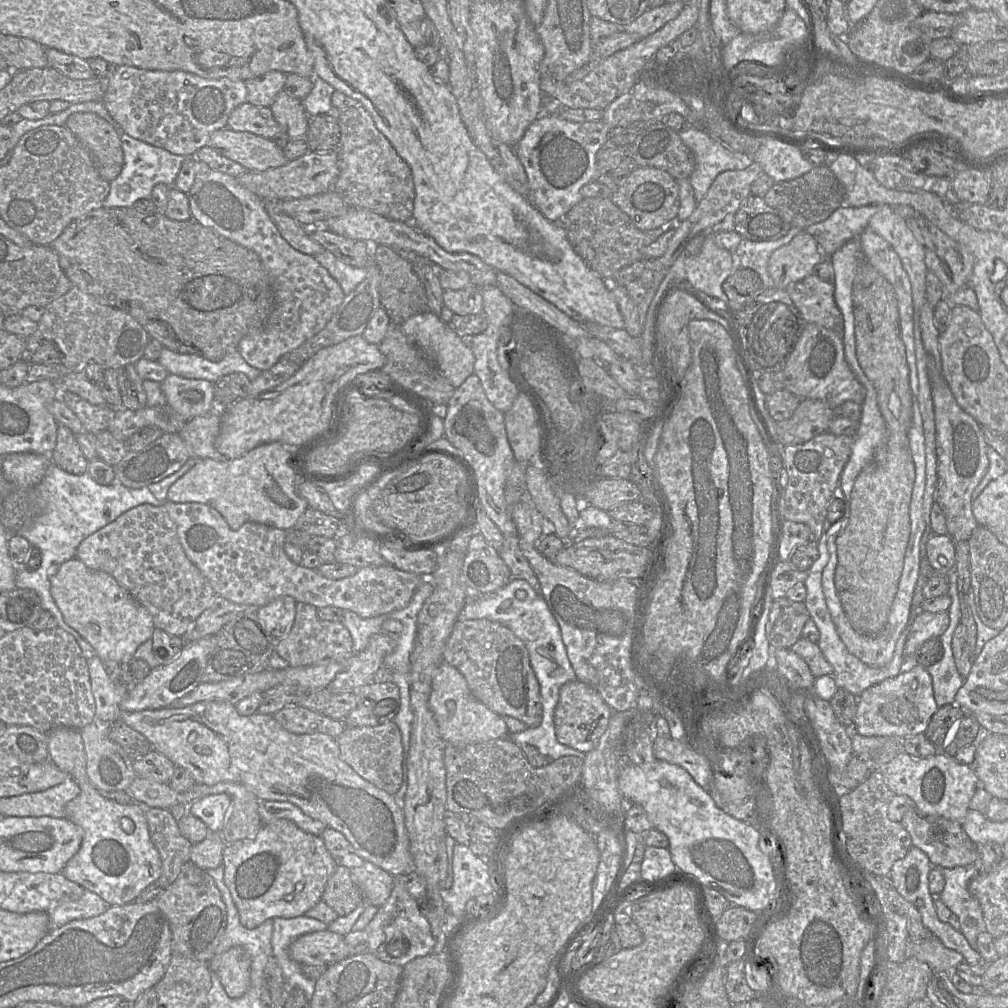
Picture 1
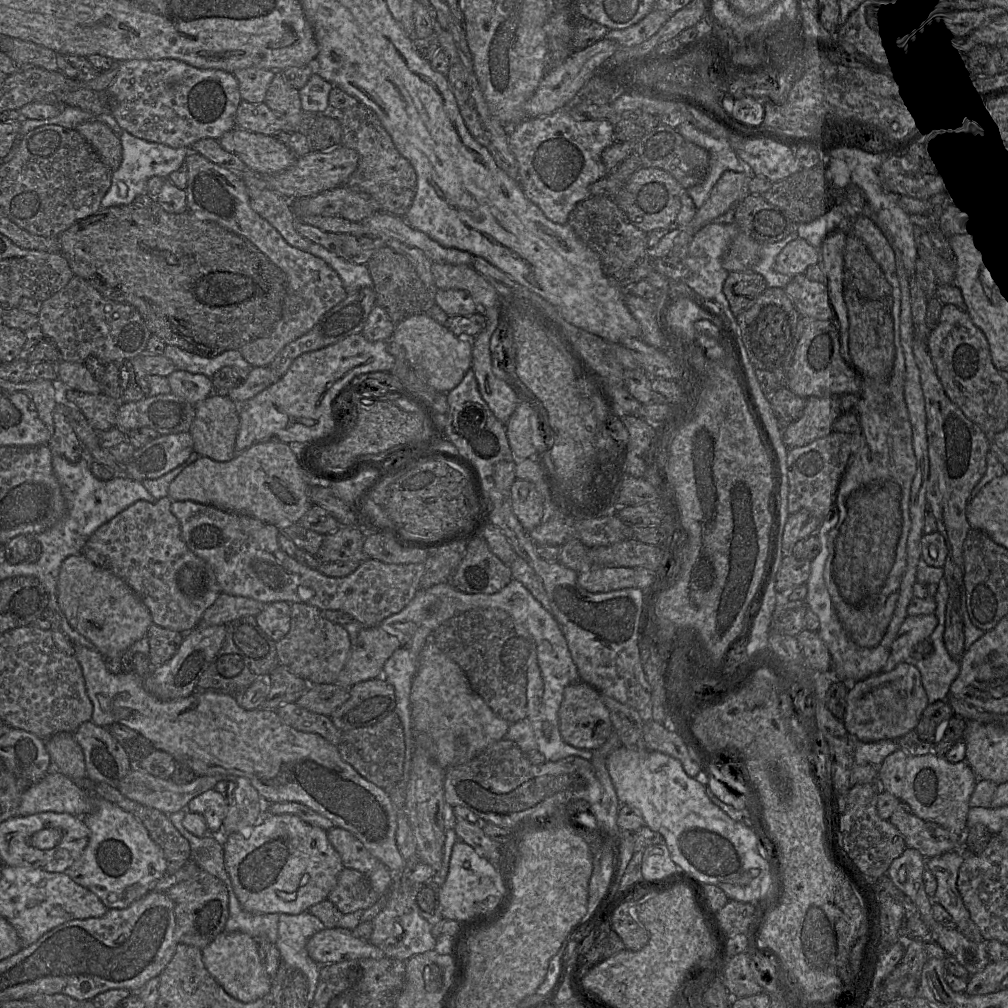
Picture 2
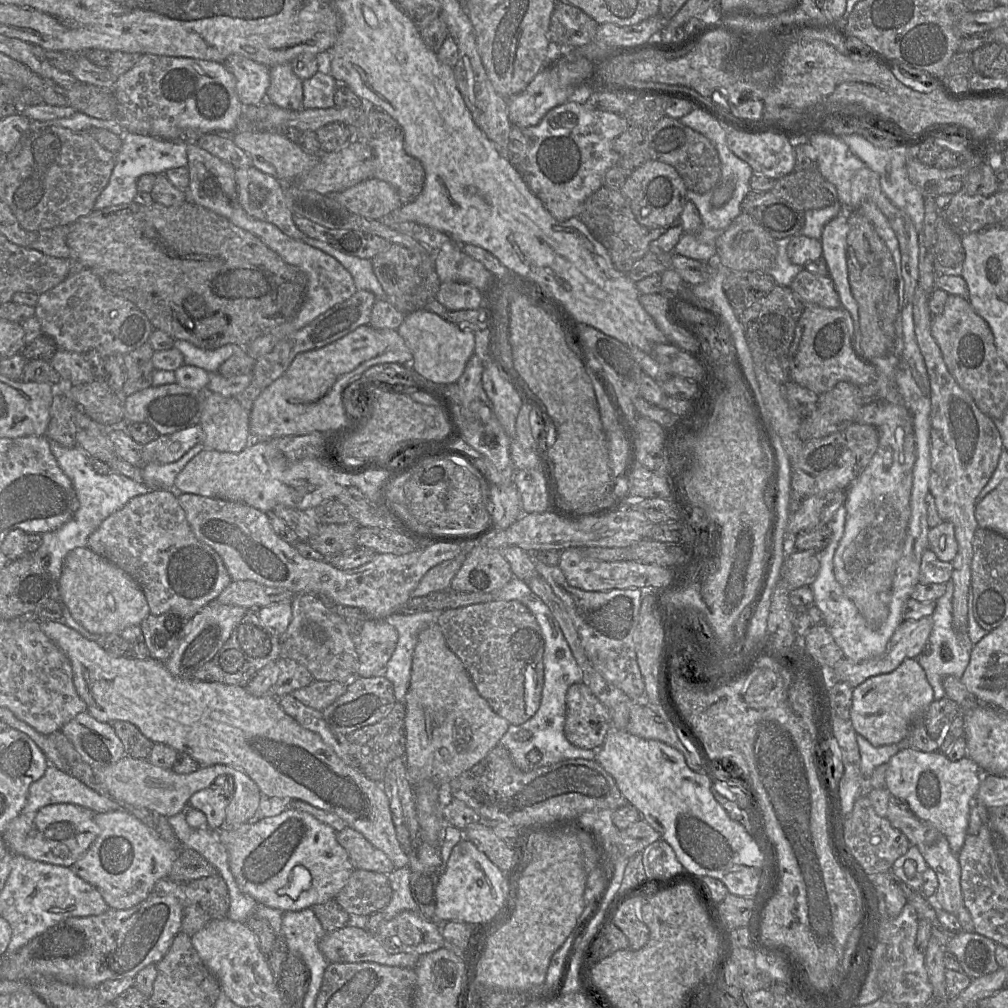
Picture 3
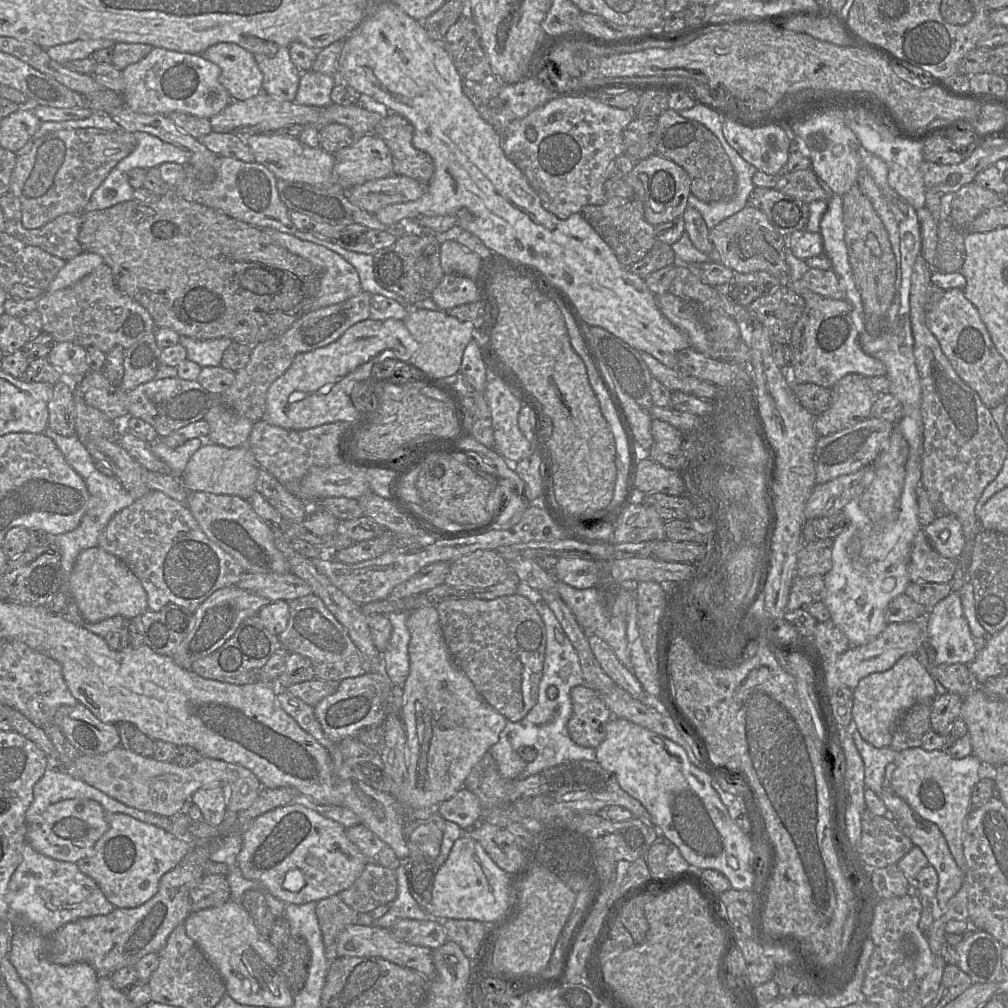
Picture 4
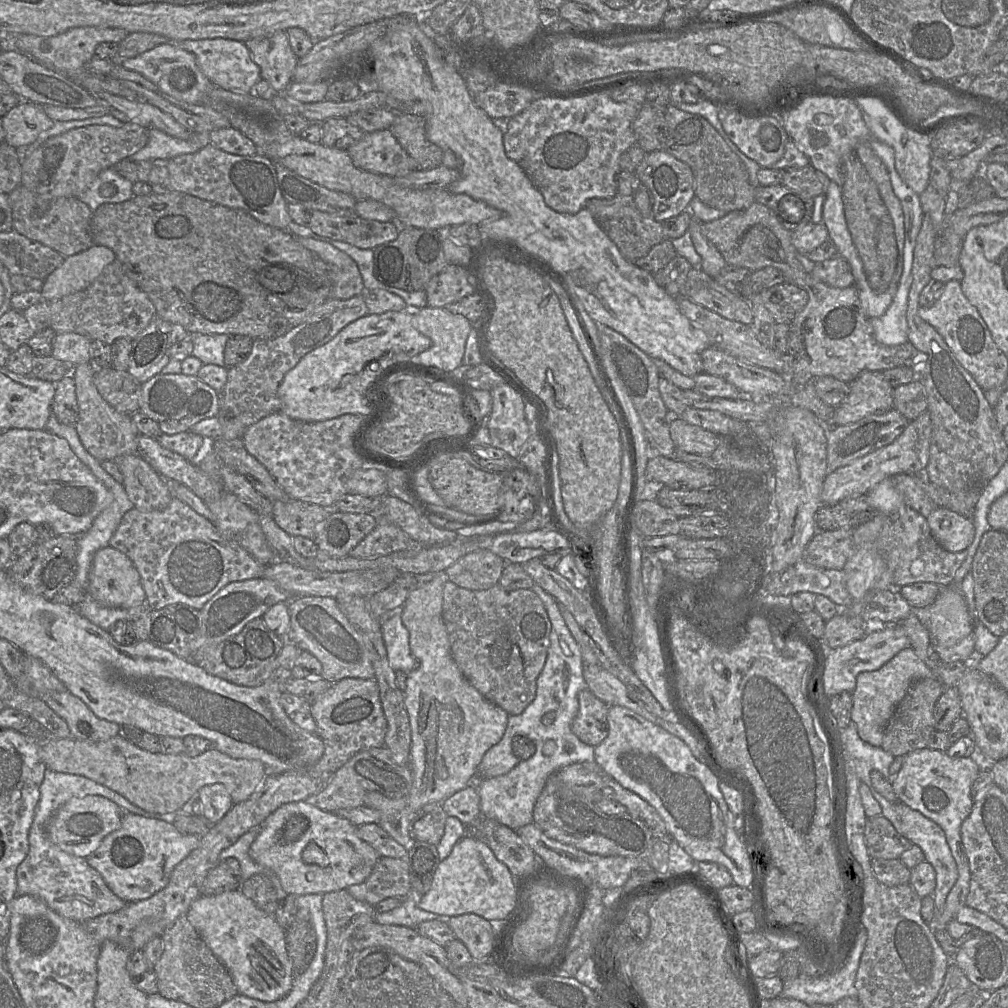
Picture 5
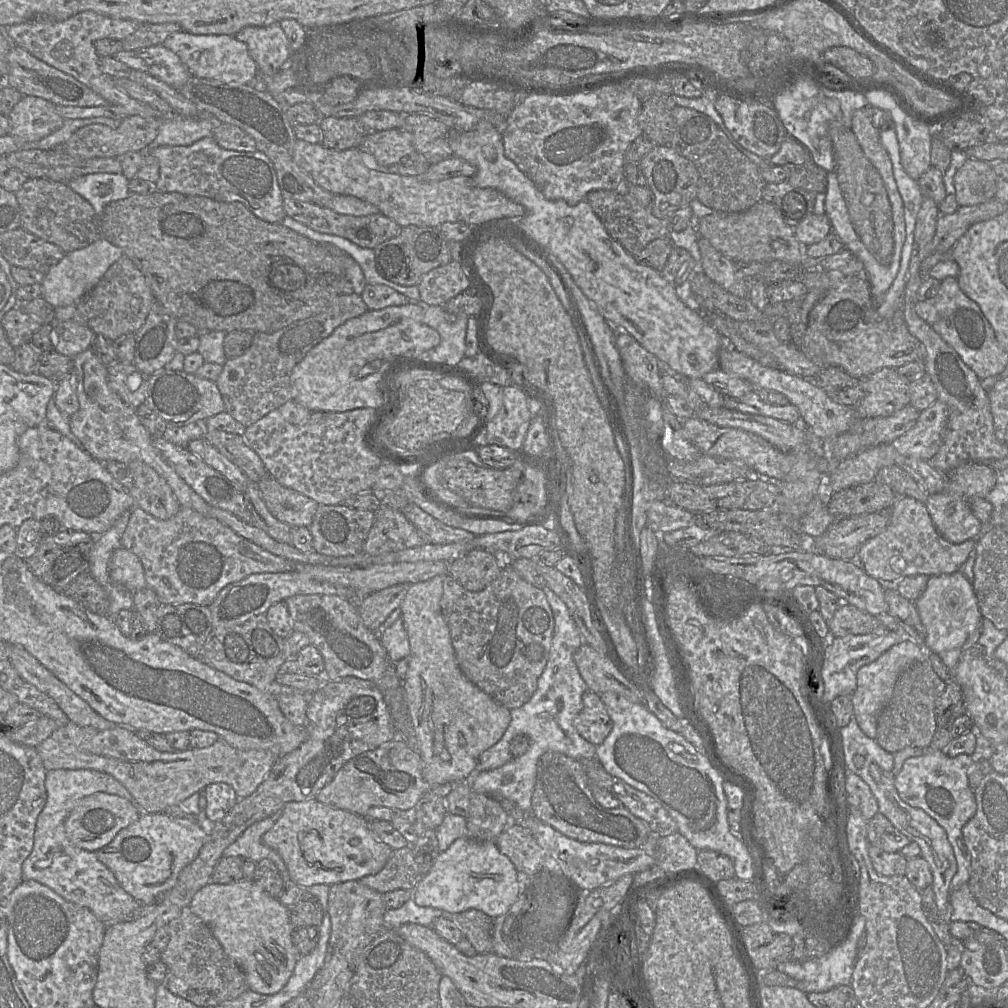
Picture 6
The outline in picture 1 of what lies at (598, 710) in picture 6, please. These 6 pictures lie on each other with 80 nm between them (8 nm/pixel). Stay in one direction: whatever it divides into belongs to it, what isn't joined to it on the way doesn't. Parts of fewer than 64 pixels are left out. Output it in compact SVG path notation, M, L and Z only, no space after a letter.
M577 680L565 683L554 713L558 741L583 753L592 751L608 727L612 710L601 695L590 685Z

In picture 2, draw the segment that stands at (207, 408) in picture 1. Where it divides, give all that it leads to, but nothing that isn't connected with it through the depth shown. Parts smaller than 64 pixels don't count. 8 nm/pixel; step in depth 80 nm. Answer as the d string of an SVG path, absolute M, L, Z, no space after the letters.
M175 370L168 377L171 393L191 404L199 404L214 392L212 379L203 374Z

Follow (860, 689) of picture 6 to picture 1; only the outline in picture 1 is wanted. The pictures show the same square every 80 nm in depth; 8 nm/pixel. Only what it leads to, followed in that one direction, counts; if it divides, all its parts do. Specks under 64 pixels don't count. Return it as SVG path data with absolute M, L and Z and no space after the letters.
M916 665L909 671L865 689L858 697L853 727L850 730L862 736L912 737L925 733L937 709L932 678L925 667Z

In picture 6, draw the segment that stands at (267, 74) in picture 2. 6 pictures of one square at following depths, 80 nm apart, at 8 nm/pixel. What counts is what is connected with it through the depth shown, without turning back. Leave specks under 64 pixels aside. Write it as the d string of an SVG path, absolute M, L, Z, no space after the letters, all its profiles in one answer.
M180 30L167 37L162 45L176 53L191 75L197 77L225 83L251 84L259 73L257 63L251 57L248 46L233 35L195 35Z

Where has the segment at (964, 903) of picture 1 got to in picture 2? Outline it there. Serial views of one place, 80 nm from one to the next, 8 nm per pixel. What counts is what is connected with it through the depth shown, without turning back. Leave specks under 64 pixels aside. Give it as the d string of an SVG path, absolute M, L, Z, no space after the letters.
M963 850L951 851L932 858L926 858L926 868L928 868L935 876L937 881L937 889L932 898L933 903L939 903L952 916L957 923L960 921L968 921L970 914L964 905L960 892L957 888L957 880L959 868L963 862Z

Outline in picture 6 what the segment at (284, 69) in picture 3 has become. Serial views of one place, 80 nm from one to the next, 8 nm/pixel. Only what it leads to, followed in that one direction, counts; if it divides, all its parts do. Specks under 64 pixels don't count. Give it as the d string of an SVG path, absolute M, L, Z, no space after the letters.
M280 22L268 26L247 26L235 36L248 46L249 53L256 61L259 73L262 75L279 72L292 55Z

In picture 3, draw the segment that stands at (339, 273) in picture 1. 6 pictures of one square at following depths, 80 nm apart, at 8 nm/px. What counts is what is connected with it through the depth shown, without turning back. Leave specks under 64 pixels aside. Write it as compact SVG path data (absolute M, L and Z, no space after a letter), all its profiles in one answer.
M306 235L302 242L334 257L342 264L351 274L357 291L368 290L371 291L377 299L386 300L386 293L374 274L372 261L370 259L362 259L345 254L325 242L310 238Z

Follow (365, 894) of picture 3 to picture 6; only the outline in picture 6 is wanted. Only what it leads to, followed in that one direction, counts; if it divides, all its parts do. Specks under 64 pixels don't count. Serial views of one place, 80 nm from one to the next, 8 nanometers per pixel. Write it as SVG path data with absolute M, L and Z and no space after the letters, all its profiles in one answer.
M412 846L393 850L389 860L378 873L365 876L359 881L381 894L397 889L414 891L422 879L419 867L414 859Z

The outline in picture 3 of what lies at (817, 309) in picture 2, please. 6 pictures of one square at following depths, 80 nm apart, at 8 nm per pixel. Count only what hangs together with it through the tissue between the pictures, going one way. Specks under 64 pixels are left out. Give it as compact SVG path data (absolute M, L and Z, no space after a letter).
M802 270L789 286L805 304L827 309L841 307L839 295L830 276L820 276Z

